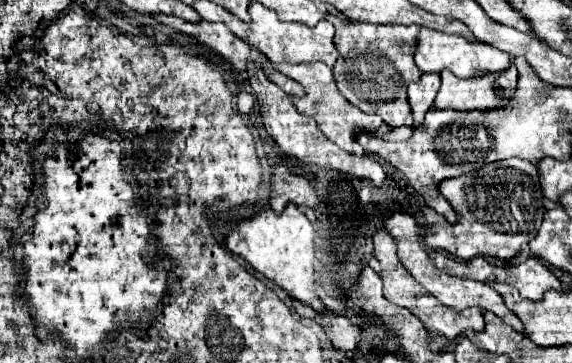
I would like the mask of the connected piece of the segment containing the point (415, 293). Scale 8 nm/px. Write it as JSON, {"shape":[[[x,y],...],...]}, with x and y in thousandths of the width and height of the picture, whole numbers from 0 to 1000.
{"shape":[[[661,634],[650,661],[654,661],[654,705],[664,722],[664,766],[671,777],[671,821],[678,821],[692,843],[713,848],[724,871],[731,871],[738,882],[745,909],[762,909],[766,920],[780,926],[783,937],[797,937],[801,926],[808,926],[811,909],[839,915],[846,904],[846,876],[839,865],[839,848],[818,848],[818,854],[808,854],[808,860],[794,860],[794,854],[773,843],[762,821],[755,821],[755,810],[748,810],[741,799],[741,788],[731,788],[731,777],[699,727],[696,705],[692,705],[692,672],[689,672],[689,661],[678,639]]]}

